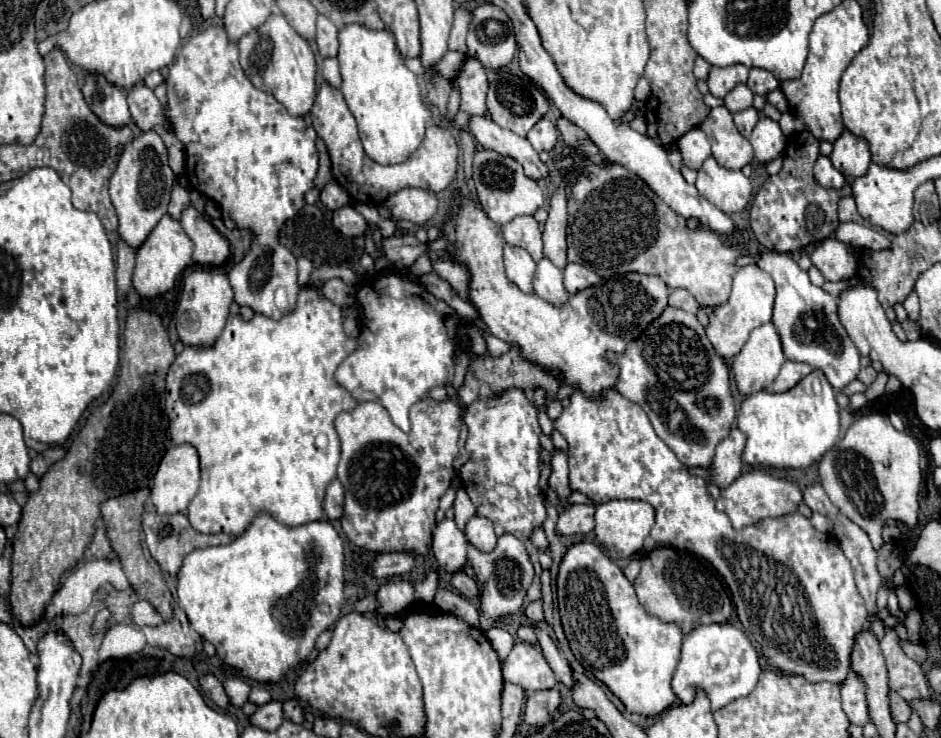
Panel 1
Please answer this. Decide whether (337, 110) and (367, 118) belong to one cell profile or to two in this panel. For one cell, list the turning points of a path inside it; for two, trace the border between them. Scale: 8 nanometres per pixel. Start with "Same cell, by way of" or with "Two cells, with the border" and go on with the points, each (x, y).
Two cells, with the border (339, 88), (346, 99), (350, 112), (352, 112), (356, 119), (360, 140), (366, 154), (374, 162), (378, 162), (378, 164), (398, 164)

